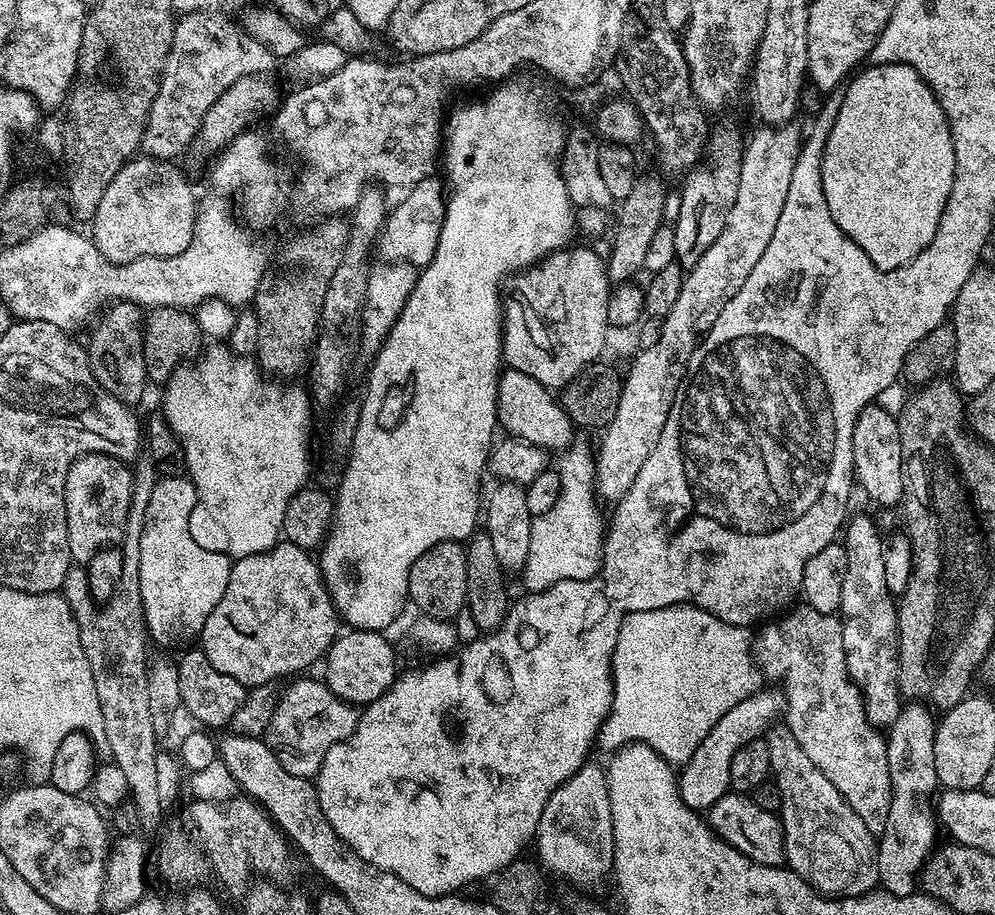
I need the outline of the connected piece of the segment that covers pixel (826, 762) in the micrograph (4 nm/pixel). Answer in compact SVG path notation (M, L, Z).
M807 606L799 607L785 611L779 618L765 623L759 629L760 633L755 633L755 667L760 669L765 681L781 680L784 683L782 693L785 706L782 716L794 738L798 738L798 746L802 746L806 758L810 758L810 762L814 762L814 766L818 766L818 770L822 770L822 774L826 774L826 778L834 782L838 794L842 794L842 798L850 802L850 806L859 814L862 822L866 822L866 830L870 830L873 836L879 838L882 830L886 830L886 818L890 818L892 801L890 766L886 762L888 741L876 725L868 720L860 687L848 677L844 657L844 625L841 617L836 614L822 614Z

